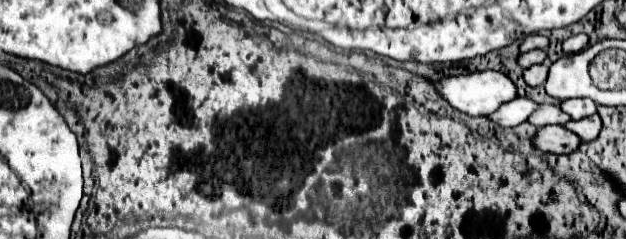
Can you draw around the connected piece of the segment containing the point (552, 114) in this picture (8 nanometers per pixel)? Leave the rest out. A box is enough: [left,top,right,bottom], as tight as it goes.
[530,104,572,128]

